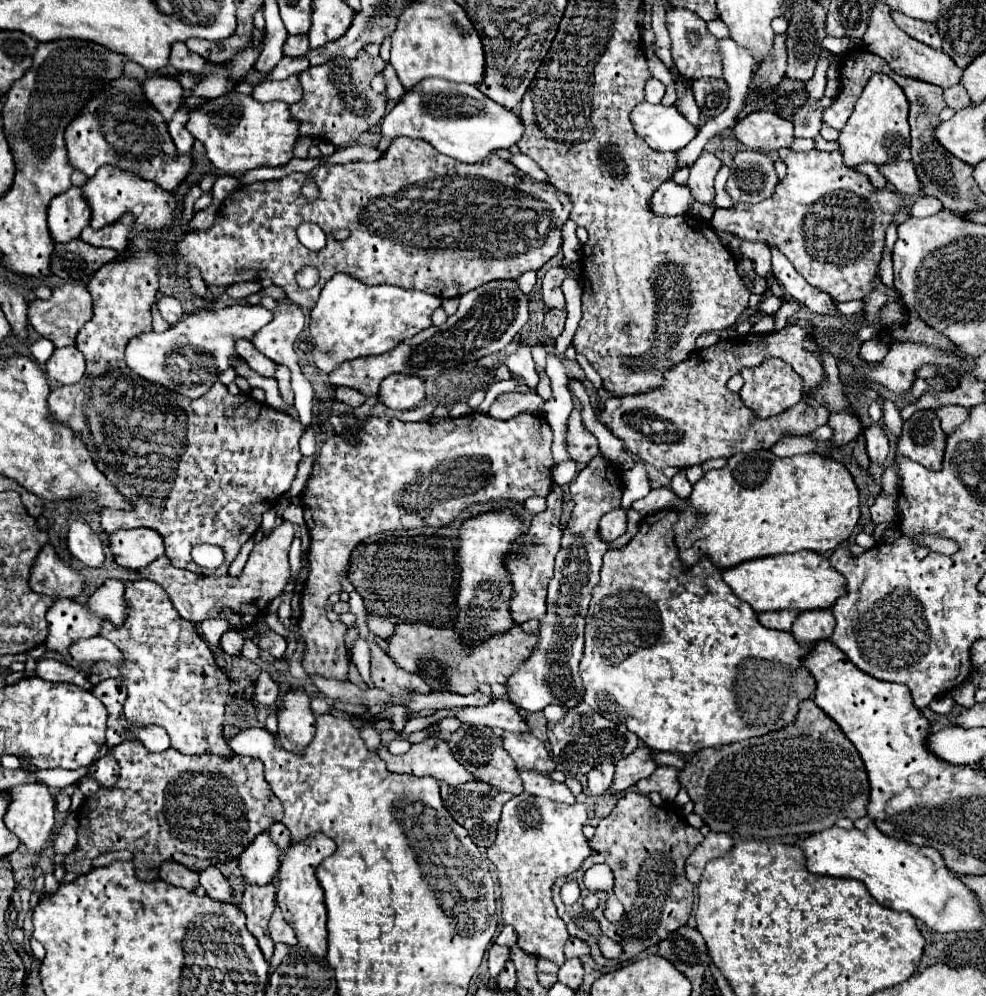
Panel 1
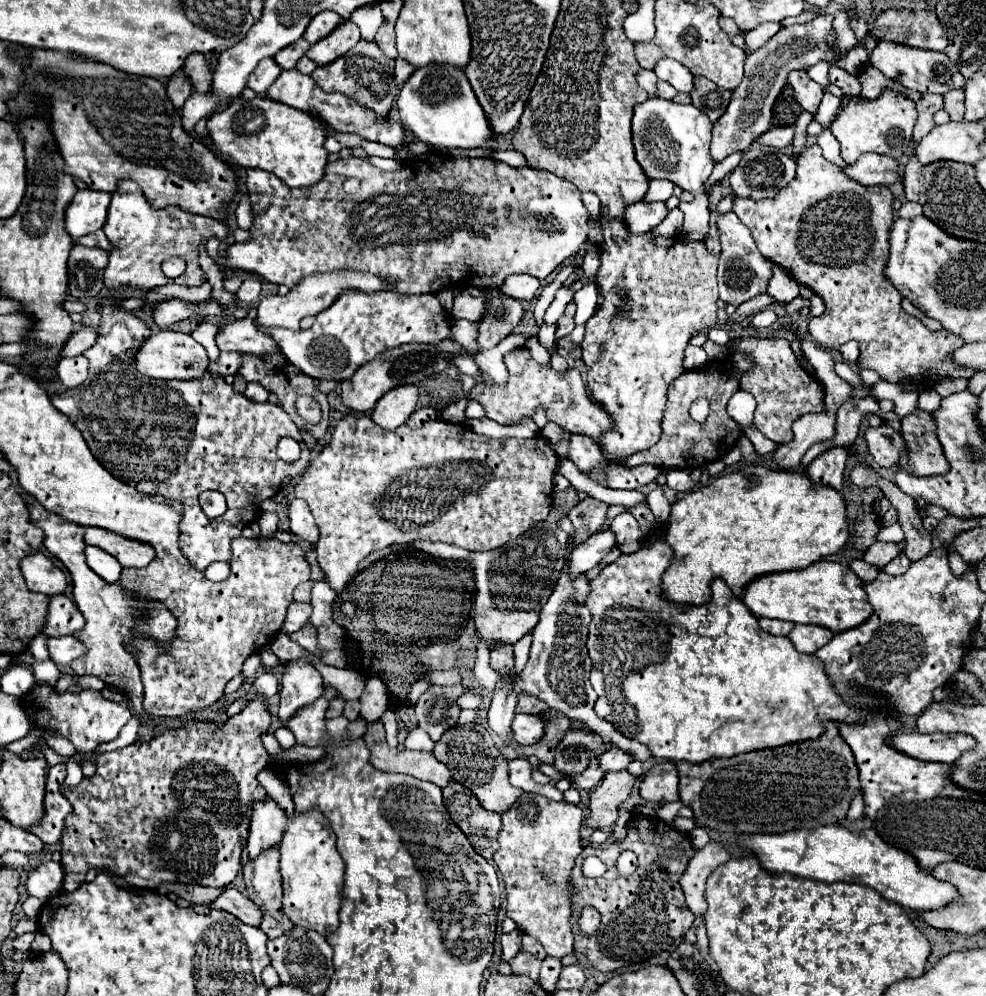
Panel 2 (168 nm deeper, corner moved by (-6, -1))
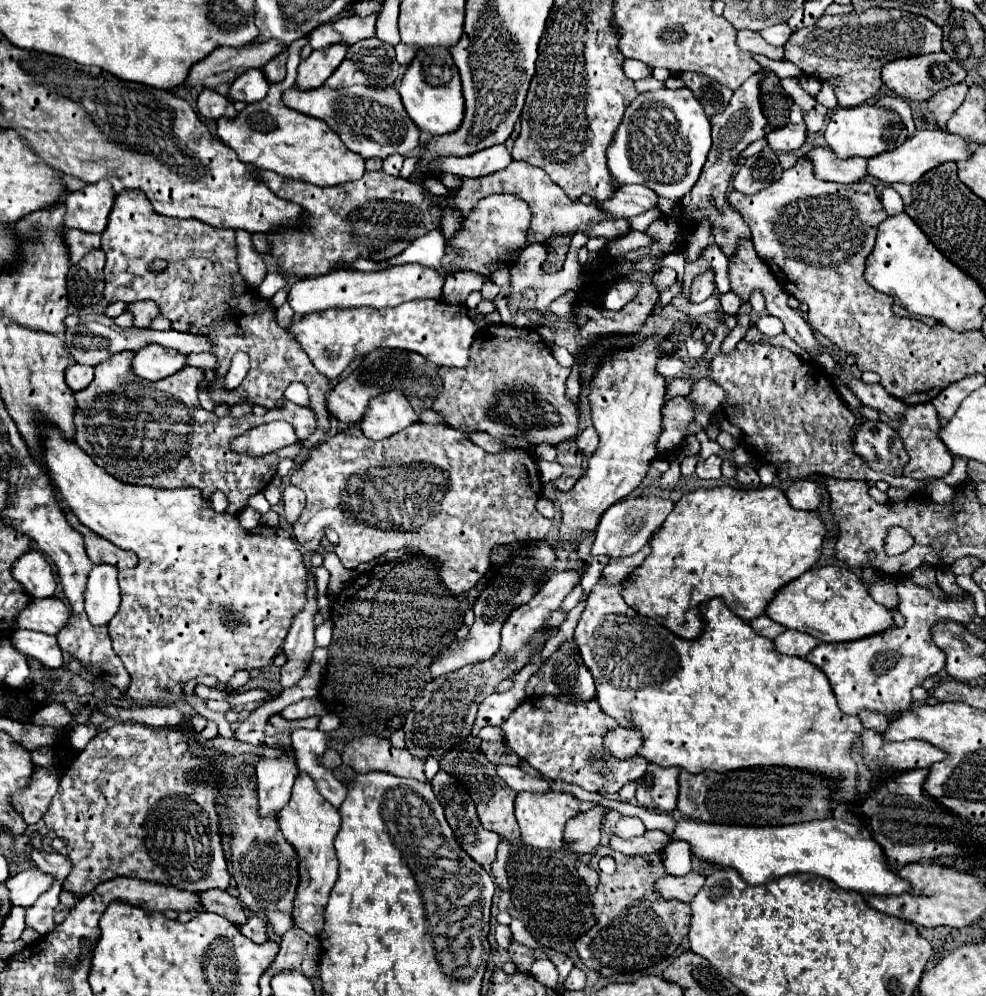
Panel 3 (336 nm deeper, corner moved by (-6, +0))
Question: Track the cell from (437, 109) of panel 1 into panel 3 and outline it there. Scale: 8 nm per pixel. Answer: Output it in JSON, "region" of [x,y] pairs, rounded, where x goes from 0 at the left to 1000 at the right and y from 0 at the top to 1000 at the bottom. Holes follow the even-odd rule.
{"region":[[[446,46],[428,48],[412,68],[404,90],[414,116],[428,133],[434,133],[438,137],[448,137],[448,135],[456,135],[458,131],[462,131],[462,127],[467,127],[471,118],[471,98],[469,98],[467,74],[454,48],[446,48]]]}

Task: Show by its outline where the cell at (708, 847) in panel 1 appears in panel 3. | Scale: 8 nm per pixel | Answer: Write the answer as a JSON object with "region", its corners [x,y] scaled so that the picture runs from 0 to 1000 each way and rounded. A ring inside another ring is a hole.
{"region":[[[700,876],[692,882],[684,880],[671,880],[665,884],[663,894],[673,904],[690,904],[690,906],[702,906],[706,896],[714,890],[716,880],[712,876]]]}

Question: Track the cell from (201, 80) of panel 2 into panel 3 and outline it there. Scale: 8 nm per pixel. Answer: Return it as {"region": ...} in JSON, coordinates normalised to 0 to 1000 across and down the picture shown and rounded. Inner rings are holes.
{"region":[[[207,90],[201,96],[201,114],[207,120],[223,120],[223,118],[239,118],[239,108],[233,104],[233,100],[217,90]]]}

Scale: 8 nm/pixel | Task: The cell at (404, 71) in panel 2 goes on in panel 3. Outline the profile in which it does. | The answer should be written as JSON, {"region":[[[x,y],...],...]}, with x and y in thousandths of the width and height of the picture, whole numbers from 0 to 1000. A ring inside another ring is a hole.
{"region":[[[404,44],[402,46],[402,60],[406,66],[414,66],[414,62],[418,62],[418,58],[422,56],[424,48],[422,46],[410,46],[410,44]]]}

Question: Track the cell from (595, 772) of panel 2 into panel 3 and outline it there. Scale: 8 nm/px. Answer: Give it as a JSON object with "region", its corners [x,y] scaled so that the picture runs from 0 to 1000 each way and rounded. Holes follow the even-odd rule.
{"region":[[[544,699],[531,703],[509,727],[513,747],[552,781],[572,783],[590,789],[596,795],[625,797],[635,785],[653,777],[657,765],[649,759],[627,763],[613,753],[613,737],[625,731],[625,723],[617,719],[604,701],[594,705],[568,705],[562,699]]]}

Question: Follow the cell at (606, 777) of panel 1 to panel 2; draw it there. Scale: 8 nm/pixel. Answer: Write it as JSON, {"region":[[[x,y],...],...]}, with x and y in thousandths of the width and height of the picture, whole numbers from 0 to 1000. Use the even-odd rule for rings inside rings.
{"region":[[[619,752],[613,760],[609,760],[609,772],[613,776],[621,776],[621,774],[631,774],[637,770],[637,766],[641,764],[643,760],[637,756],[637,754],[631,754],[631,752]]]}

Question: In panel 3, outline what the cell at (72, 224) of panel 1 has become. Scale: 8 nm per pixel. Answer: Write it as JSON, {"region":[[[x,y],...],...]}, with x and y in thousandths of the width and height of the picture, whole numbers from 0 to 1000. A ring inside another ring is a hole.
{"region":[[[108,181],[87,185],[83,191],[69,195],[65,227],[83,233],[103,235],[110,225],[110,215],[116,205],[116,191]]]}

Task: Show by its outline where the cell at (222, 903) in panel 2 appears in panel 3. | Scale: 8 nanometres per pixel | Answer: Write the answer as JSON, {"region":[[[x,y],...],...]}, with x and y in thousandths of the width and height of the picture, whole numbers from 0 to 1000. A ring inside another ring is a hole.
{"region":[[[262,920],[252,922],[252,926],[243,932],[243,936],[249,938],[249,940],[252,940],[256,946],[260,946],[260,948],[268,948],[268,946],[274,944],[272,932],[270,932],[270,928],[268,928]]]}

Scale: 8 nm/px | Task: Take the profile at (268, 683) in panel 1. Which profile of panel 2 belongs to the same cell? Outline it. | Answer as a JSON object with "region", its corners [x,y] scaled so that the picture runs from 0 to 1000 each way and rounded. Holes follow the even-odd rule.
{"region":[[[260,698],[241,718],[233,720],[223,732],[209,728],[209,726],[195,726],[189,728],[185,732],[172,732],[152,744],[138,744],[130,750],[124,750],[120,754],[112,754],[112,756],[103,756],[97,762],[97,778],[91,782],[83,782],[83,786],[75,792],[75,794],[65,794],[61,792],[71,806],[75,808],[75,814],[67,820],[65,824],[65,836],[63,836],[63,870],[65,870],[65,893],[67,895],[75,895],[77,891],[81,891],[85,887],[85,879],[89,877],[89,872],[112,872],[114,877],[130,883],[132,889],[142,891],[142,893],[156,893],[162,887],[199,887],[199,889],[211,889],[211,891],[229,891],[231,887],[237,885],[237,881],[241,879],[241,874],[245,872],[243,866],[243,858],[245,852],[249,850],[252,844],[252,834],[254,834],[254,822],[256,822],[256,810],[262,804],[268,804],[272,798],[268,794],[268,790],[264,788],[264,784],[260,782],[262,776],[266,772],[270,772],[272,768],[272,754],[266,748],[266,736],[270,736],[274,732],[276,726],[276,718],[272,714],[270,708],[270,700],[268,698]]]}

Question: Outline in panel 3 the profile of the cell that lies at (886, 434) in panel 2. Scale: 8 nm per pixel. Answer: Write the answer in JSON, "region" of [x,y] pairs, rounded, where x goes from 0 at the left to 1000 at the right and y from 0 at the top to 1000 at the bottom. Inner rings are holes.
{"region":[[[876,424],[864,440],[864,452],[876,464],[890,474],[905,478],[915,478],[921,466],[921,456],[917,452],[913,436],[899,424]]]}

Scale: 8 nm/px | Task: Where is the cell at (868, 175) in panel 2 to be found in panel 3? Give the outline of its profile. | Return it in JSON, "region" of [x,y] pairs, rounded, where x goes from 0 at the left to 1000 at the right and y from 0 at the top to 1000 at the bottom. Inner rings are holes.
{"region":[[[824,149],[819,153],[819,161],[824,163],[826,177],[838,183],[854,183],[854,185],[864,185],[874,179],[878,159],[862,159],[862,161],[852,161],[844,151],[840,149]]]}

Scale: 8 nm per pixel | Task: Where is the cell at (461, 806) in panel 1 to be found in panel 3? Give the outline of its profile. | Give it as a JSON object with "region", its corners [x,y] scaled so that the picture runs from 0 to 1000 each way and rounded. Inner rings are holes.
{"region":[[[446,773],[440,783],[438,783],[438,793],[442,797],[442,803],[448,807],[450,811],[450,817],[452,817],[452,823],[460,835],[460,841],[462,845],[467,847],[467,851],[481,863],[485,865],[487,869],[497,869],[501,863],[503,863],[503,851],[507,847],[507,841],[505,837],[499,837],[499,835],[493,835],[489,829],[487,829],[487,823],[485,823],[485,817],[483,817],[483,811],[481,811],[481,805],[477,801],[477,797],[473,795],[473,791],[462,785],[456,777],[452,777],[450,773]]]}

